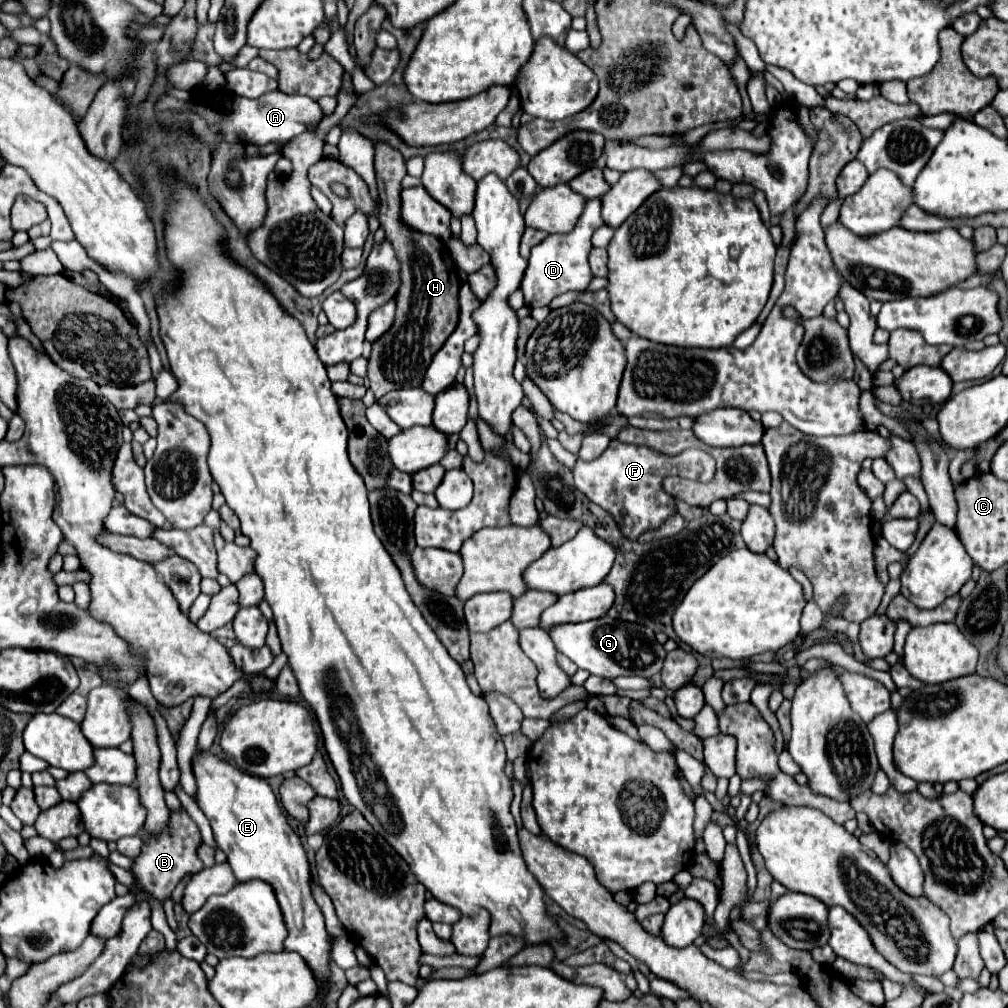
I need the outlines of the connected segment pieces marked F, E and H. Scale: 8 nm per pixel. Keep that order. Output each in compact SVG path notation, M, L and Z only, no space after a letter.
M612 440L610 446L592 462L578 460L572 474L576 488L594 504L612 514L620 532L628 540L636 540L642 532L658 530L670 516L678 514L674 496L666 494L662 482L666 476L680 476L688 480L708 482L714 476L714 460L702 450L688 450L678 456L660 454L652 448Z
M196 750L192 760L192 772L196 778L196 804L210 820L214 840L218 848L226 854L228 864L232 866L238 882L258 878L274 888L288 928L284 948L288 952L298 952L308 962L312 972L320 980L326 980L330 974L328 932L324 928L324 916L316 906L308 886L308 858L302 850L298 836L288 826L286 816L282 814L268 782L264 778L244 774L228 760L222 760L212 752L204 750Z
M378 140L376 142L376 182L378 182L378 192L380 192L380 228L386 232L386 240L394 246L396 258L400 262L400 290L396 294L396 318L394 324L390 326L390 330L378 338L372 344L372 352L368 358L368 380L370 380L370 390L374 392L376 400L384 394L388 394L390 390L400 390L400 388L420 388L426 368L432 362L432 356L442 348L442 344L446 342L446 338L452 334L452 330L458 324L458 270L454 268L454 264L450 262L450 254L446 250L446 244L430 234L418 232L414 228L410 228L408 224L404 224L402 216L400 216L400 192L402 192L402 178L406 176L406 160L400 154L400 150L392 148L386 140Z

